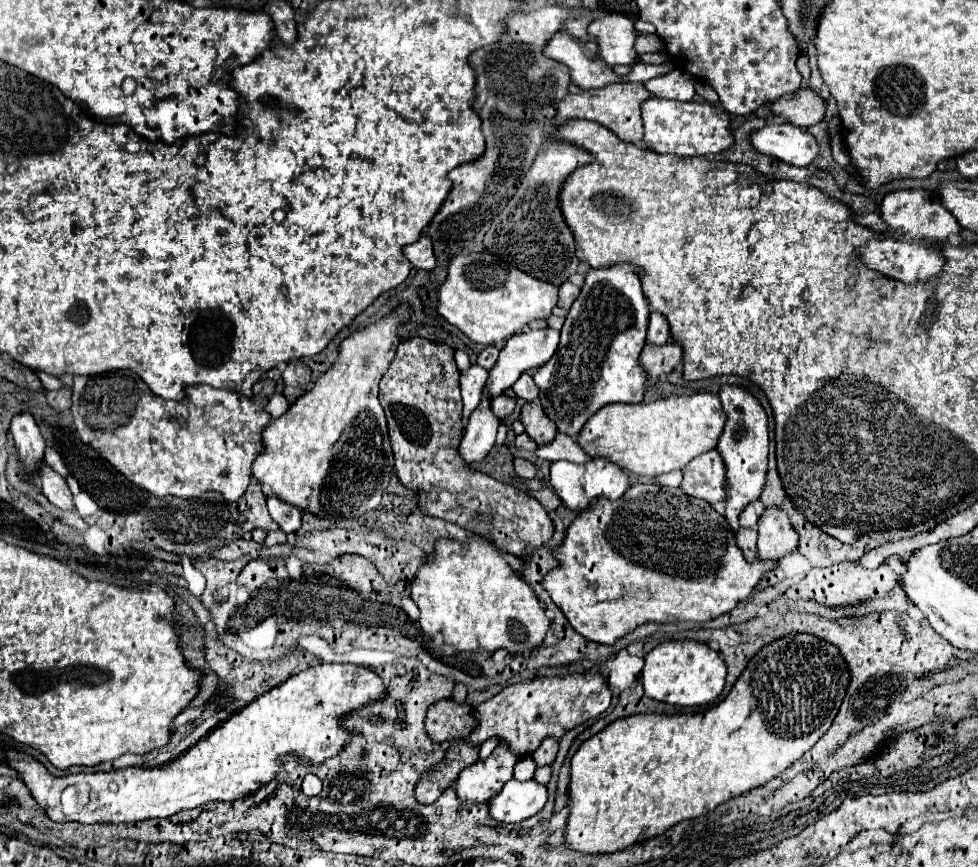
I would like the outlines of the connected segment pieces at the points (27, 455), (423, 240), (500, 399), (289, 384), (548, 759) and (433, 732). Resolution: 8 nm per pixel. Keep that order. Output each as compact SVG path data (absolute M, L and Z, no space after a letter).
M21 412L13 416L9 434L13 436L19 460L25 464L25 472L29 476L35 476L37 462L43 458L43 450L45 450L45 440L39 432L35 418L29 412Z
M421 236L417 242L403 248L405 258L419 270L433 270L435 268L435 256L433 246L427 236Z
M501 394L501 396L497 396L497 400L495 398L491 400L491 408L493 408L497 418L507 418L509 414L513 414L515 404L517 404L517 396L505 396L505 394Z
M299 358L291 360L287 364L285 372L283 372L283 382L285 382L285 392L283 394L287 396L289 402L293 402L295 398L299 398L305 392L307 384L311 382L309 366L303 360L299 360Z
M547 736L541 742L541 748L537 748L537 752L533 752L531 756L537 762L537 766L545 766L545 764L551 764L555 760L557 750L559 750L559 740L553 740L553 736Z
M449 698L429 706L425 728L431 740L451 742L451 740L467 738L469 732L477 728L477 720L473 720L473 708L467 702L457 704Z

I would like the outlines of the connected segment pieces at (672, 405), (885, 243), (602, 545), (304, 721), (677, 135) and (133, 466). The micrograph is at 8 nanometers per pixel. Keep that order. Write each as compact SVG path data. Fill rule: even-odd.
M697 392L691 396L665 396L649 404L607 404L597 414L593 414L579 436L575 438L581 448L591 454L593 458L605 456L619 464L621 468L627 468L641 476L661 476L671 470L683 470L695 456L711 450L717 446L717 440L721 438L723 426L725 426L725 410L721 408L721 402L715 394Z
M923 188L891 190L881 202L881 214L883 222L889 226L887 236L893 236L895 240L871 240L861 250L857 250L861 260L869 268L905 284L915 284L919 280L937 276L941 272L943 258L933 250L933 244L945 242L949 234L959 232L957 220L941 204L941 198L935 192Z
M635 484L615 502L603 496L593 500L589 512L579 512L571 522L567 538L563 546L555 550L555 556L561 566L545 576L543 588L563 610L569 624L583 638L599 644L613 644L643 622L709 622L723 616L755 590L763 574L777 566L773 560L761 558L747 562L735 544L735 534L725 516L711 504L685 496L679 488L657 484Z
M319 662L319 664L315 664L315 666L309 666L307 670L301 670L301 672L293 674L293 676L289 676L289 680L285 680L281 686L271 688L269 692L265 692L263 696L259 696L257 700L253 700L253 704L247 704L243 710L231 714L225 722L221 722L215 730L211 730L211 732L209 732L207 736L203 736L195 746L191 746L183 756L173 758L173 760L169 760L169 762L165 762L165 764L161 764L161 766L127 766L127 768L117 768L117 770L111 770L111 772L95 772L95 774L91 774L91 772L81 772L81 774L69 774L69 776L57 778L57 776L51 776L49 770L47 770L41 762L29 764L29 754L19 752L19 750L15 750L15 748L9 748L9 750L3 752L3 754L5 754L5 760L3 760L3 762L5 762L11 770L15 770L15 772L19 774L19 778L21 778L21 780L25 782L25 786L29 788L31 796L37 800L37 804L47 812L47 816L49 816L53 822L81 822L81 824L105 824L105 822L109 822L109 824L119 824L119 822L137 822L137 820L145 820L145 818L167 818L167 816L173 816L173 814L177 814L177 812L181 812L181 810L193 810L193 808L197 808L197 806L201 806L201 804L205 804L205 802L209 802L209 800L235 802L235 800L243 800L243 798L247 798L247 796L253 796L253 794L255 794L257 790L261 790L265 784L269 784L271 780L275 780L275 776L281 772L281 768L283 768L283 762L279 760L281 756L291 754L293 758L297 758L297 760L307 760L309 764L323 764L327 758L337 756L337 752L341 752L341 748L345 748L345 744L349 744L349 740L357 734L357 730L345 728L345 726L341 724L341 720L347 718L347 716L351 716L351 712L355 712L355 710L359 710L359 708L363 708L363 706L369 706L369 704L375 704L375 702L385 700L385 696L387 696L387 688L385 688L381 676L377 676L373 668L357 666L357 664L349 664L349 662L343 662L343 664L339 664L339 662ZM77 782L87 782L87 784L89 784L89 788L91 788L91 792L89 792L89 804L87 804L81 812L67 816L67 814L63 814L63 810L61 810L61 792L63 792L67 786L77 784Z
M655 97L641 104L641 112L643 112L643 128L645 128L643 144L647 150L659 152L659 154L675 154L675 156L709 156L709 154L717 156L733 144L729 114L725 110L711 106L709 102L680 102Z
M117 370L97 376L75 376L71 414L79 438L95 448L107 462L111 462L139 488L155 496L171 494L181 498L217 490L225 496L225 500L235 502L247 490L251 480L251 464L261 452L261 432L271 420L265 406L273 392L273 380L257 382L253 388L253 398L211 386L187 386L187 402L163 402L159 396L149 392L149 386L135 372Z

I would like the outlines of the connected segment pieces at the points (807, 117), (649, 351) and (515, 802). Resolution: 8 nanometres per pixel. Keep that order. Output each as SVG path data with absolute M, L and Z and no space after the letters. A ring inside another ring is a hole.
M801 88L775 100L771 104L771 110L779 118L785 118L799 128L809 128L823 120L827 106L819 92L813 92L813 88Z
M671 340L663 346L647 344L639 360L645 366L645 370L649 372L649 382L653 382L659 378L659 374L669 374L679 364L681 356L683 356L681 346L677 346L677 342Z
M511 778L505 782L499 796L491 800L489 812L497 822L515 824L537 814L547 804L547 798L547 786L539 784L537 780L519 782Z

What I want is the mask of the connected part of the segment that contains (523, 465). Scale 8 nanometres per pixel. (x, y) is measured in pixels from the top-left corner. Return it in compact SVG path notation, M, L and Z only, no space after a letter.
M513 460L513 466L515 466L515 474L519 478L533 478L535 476L535 466L529 462L529 460Z

